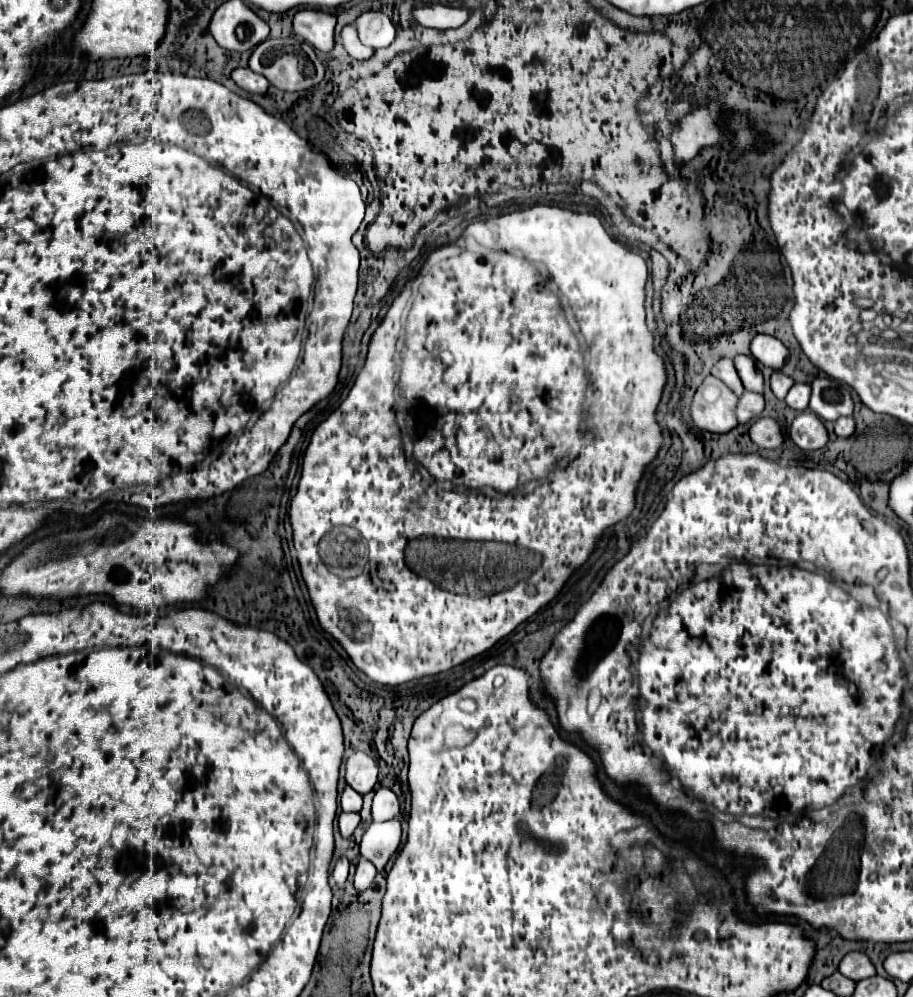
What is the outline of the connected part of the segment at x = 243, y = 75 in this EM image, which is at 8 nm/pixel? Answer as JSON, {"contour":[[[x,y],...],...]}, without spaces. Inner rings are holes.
{"contour":[[[247,67],[247,69],[235,69],[235,71],[231,73],[231,77],[233,77],[233,81],[237,83],[237,87],[241,87],[241,89],[247,91],[247,93],[263,95],[263,93],[267,91],[267,87],[269,87],[269,83],[265,81],[265,77],[253,73],[249,67]]]}

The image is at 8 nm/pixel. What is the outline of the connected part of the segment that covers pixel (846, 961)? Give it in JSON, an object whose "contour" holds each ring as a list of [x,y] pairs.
{"contour":[[[853,951],[853,953],[847,953],[843,957],[843,961],[839,965],[839,973],[843,973],[845,977],[849,977],[853,981],[861,981],[861,979],[867,979],[867,977],[873,977],[875,967],[865,953]]]}

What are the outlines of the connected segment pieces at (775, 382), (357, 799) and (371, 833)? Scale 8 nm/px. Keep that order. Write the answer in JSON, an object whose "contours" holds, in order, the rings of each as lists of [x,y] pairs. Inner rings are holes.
{"contours":[[[[775,371],[773,375],[771,375],[771,389],[773,389],[773,393],[775,393],[775,397],[777,399],[785,399],[785,395],[789,393],[789,389],[793,387],[793,379],[791,377],[787,377],[787,375],[783,375],[781,371]]],[[[345,787],[343,795],[341,795],[341,809],[343,811],[353,811],[353,813],[359,813],[361,811],[361,805],[363,805],[363,799],[357,791],[353,791],[351,787]]],[[[397,819],[385,823],[371,823],[361,841],[361,857],[371,861],[377,871],[389,863],[391,855],[401,845],[401,823]]]]}

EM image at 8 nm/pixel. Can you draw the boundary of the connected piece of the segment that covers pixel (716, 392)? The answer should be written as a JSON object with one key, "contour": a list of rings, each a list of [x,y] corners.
{"contour":[[[709,375],[703,385],[697,389],[691,415],[693,423],[699,429],[711,431],[711,433],[727,433],[737,427],[735,407],[739,399],[733,395],[725,383],[721,383],[717,377]]]}

